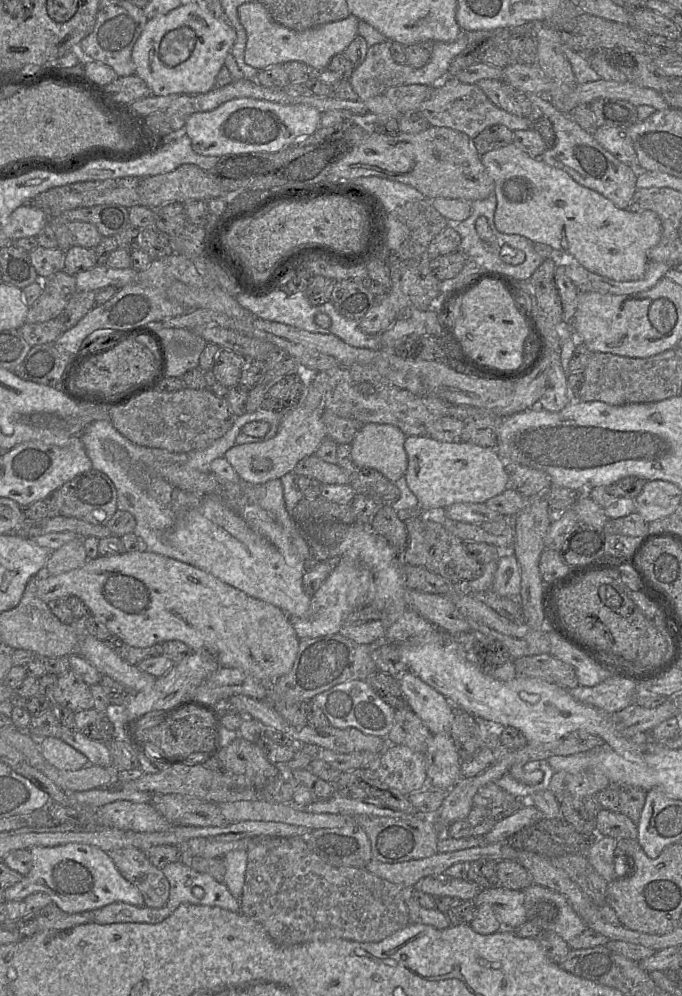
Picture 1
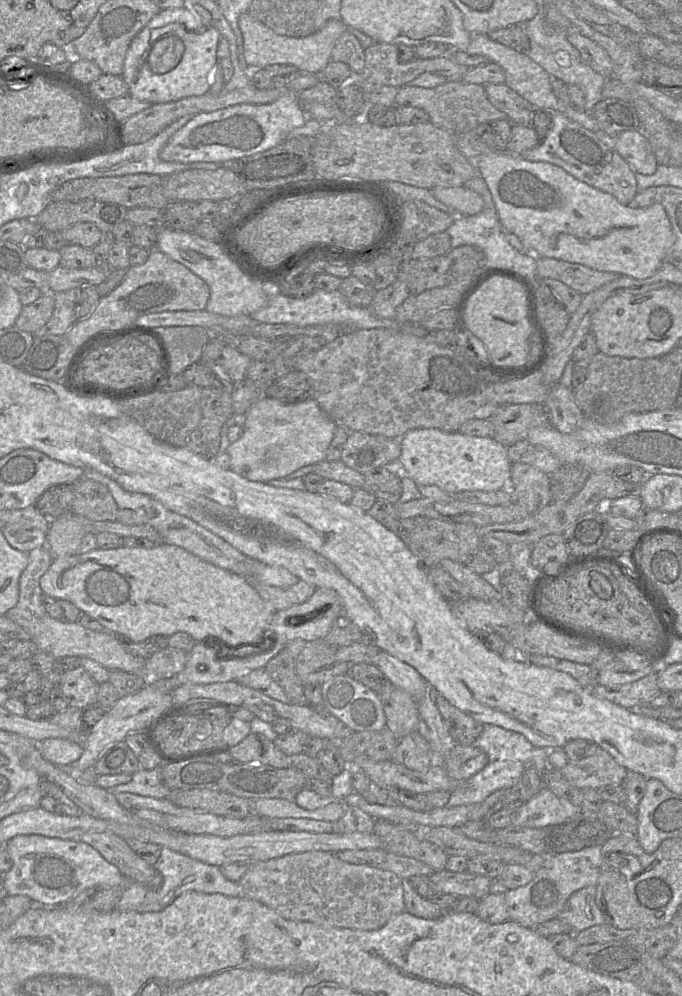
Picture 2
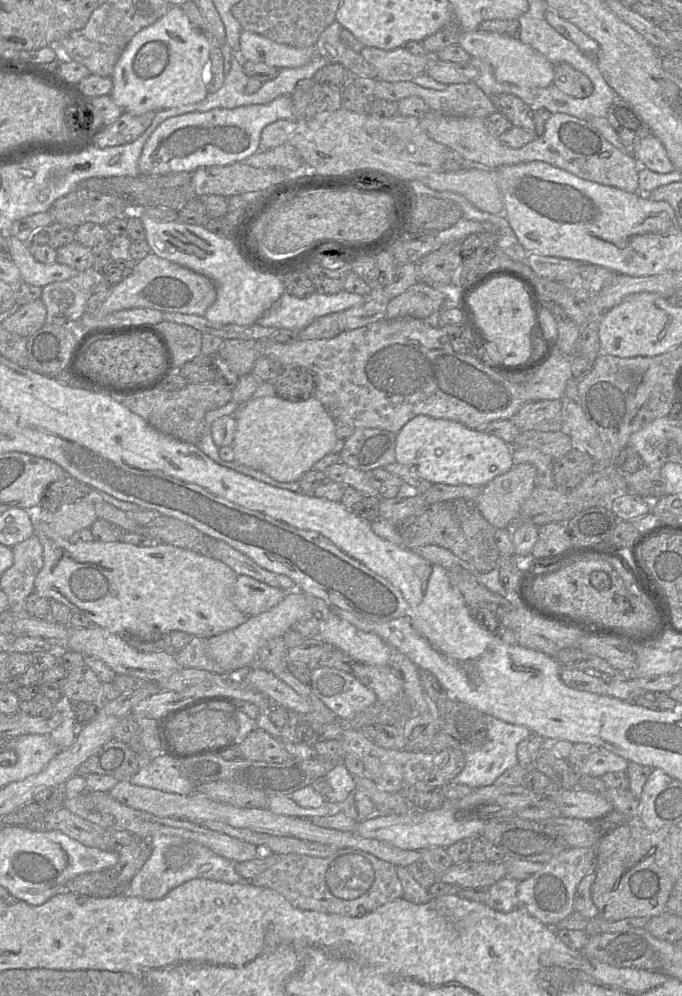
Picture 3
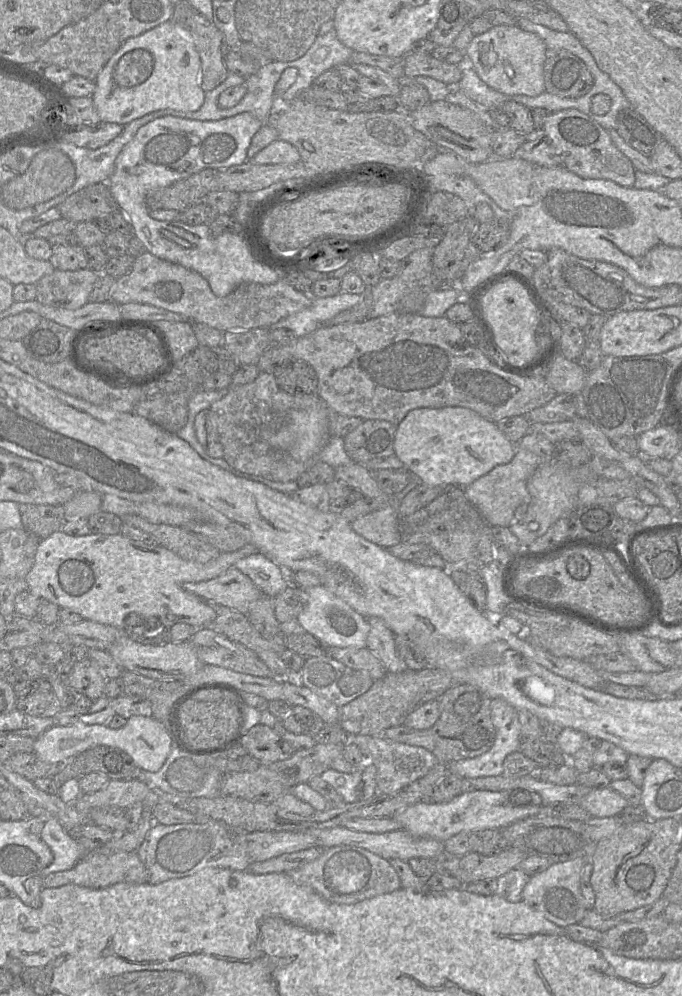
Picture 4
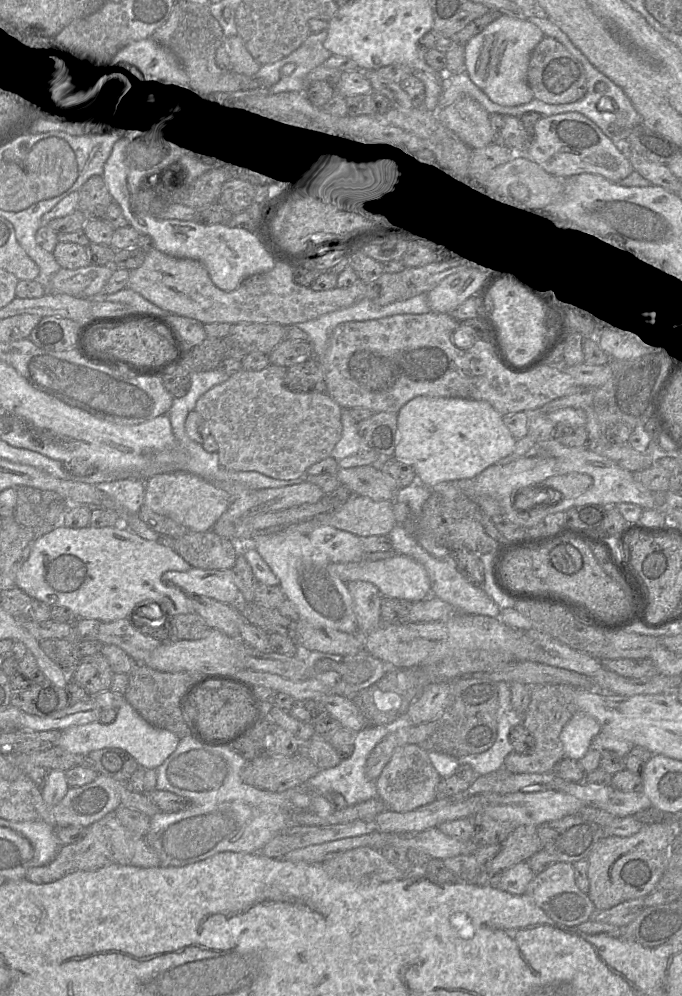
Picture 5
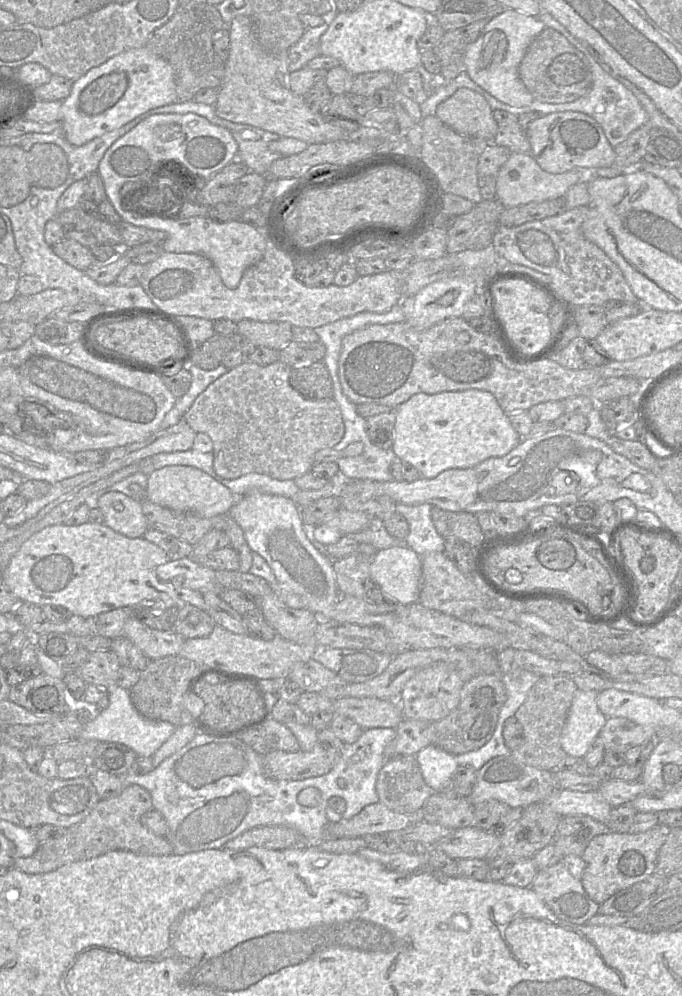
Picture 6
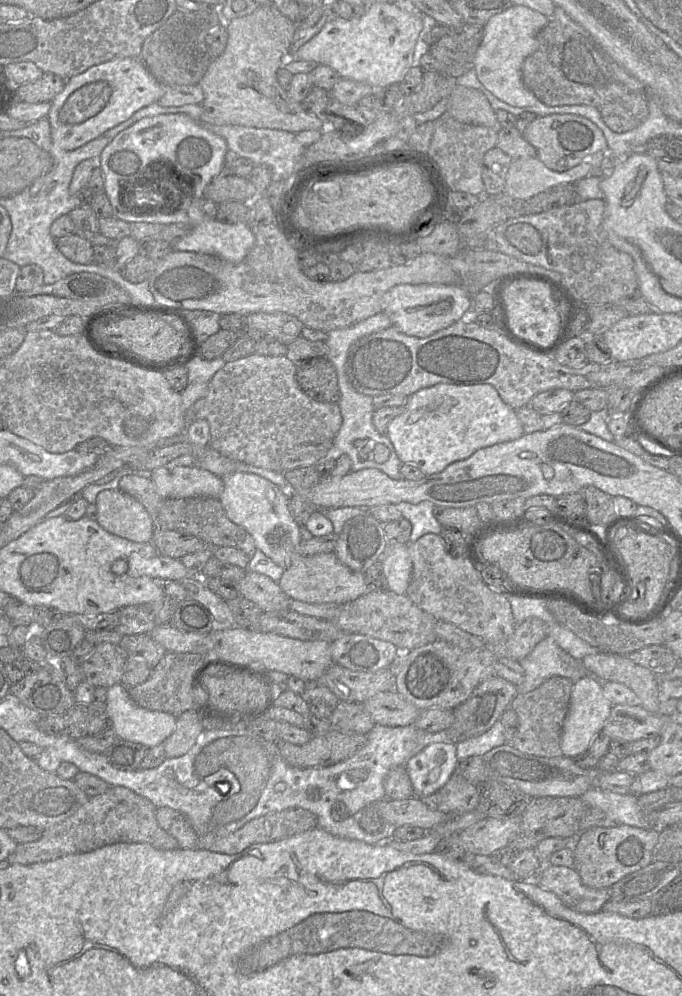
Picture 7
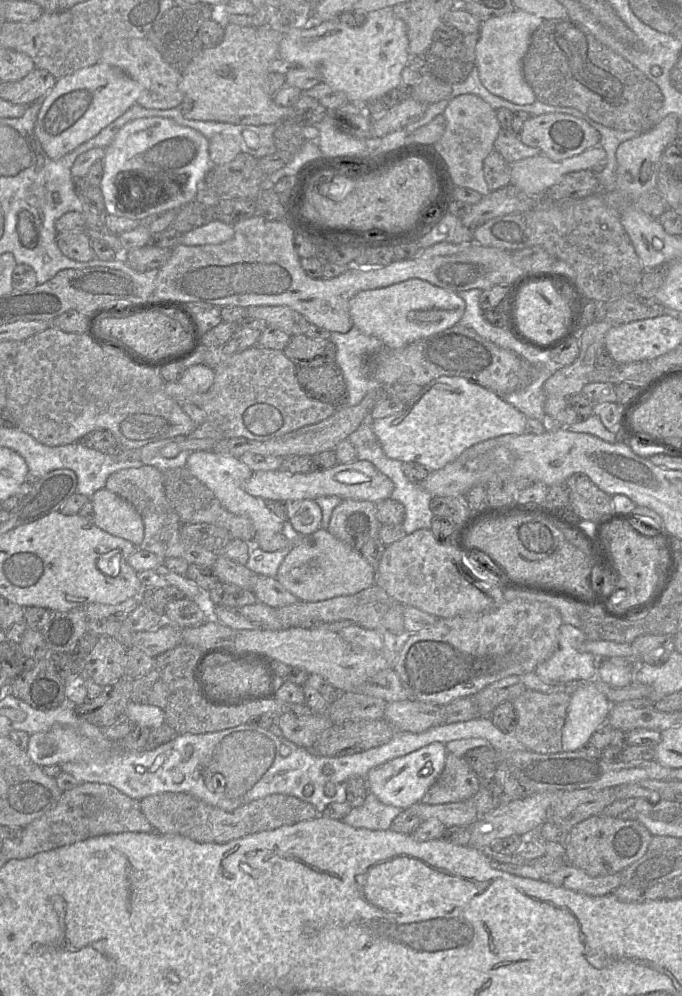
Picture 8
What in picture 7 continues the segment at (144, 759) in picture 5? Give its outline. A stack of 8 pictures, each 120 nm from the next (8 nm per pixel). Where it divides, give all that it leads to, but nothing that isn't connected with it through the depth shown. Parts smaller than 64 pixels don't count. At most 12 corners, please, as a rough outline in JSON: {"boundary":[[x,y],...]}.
{"boundary":[[121,683],[107,688],[107,726],[152,748],[175,730],[173,715],[142,708]]}

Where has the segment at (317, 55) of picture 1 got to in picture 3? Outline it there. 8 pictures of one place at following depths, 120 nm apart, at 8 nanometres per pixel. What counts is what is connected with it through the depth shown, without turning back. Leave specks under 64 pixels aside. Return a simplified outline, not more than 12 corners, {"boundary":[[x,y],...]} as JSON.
{"boundary":[[243,29],[244,61],[277,69],[308,64],[316,45],[297,48]]}

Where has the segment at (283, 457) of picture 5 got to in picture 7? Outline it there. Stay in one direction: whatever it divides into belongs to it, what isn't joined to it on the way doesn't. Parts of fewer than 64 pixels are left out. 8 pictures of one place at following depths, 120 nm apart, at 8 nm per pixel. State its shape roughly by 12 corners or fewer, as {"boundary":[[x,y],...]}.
{"boundary":[[285,356],[225,365],[184,414],[209,448],[270,471],[331,444],[338,403],[298,386]]}

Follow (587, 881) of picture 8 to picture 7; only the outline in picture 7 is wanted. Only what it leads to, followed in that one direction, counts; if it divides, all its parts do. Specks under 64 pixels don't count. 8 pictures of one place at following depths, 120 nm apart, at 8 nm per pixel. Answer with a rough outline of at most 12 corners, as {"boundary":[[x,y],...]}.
{"boundary":[[543,865],[534,881],[579,913],[596,913],[610,888],[586,886],[572,867]]}

